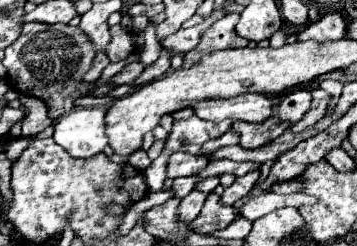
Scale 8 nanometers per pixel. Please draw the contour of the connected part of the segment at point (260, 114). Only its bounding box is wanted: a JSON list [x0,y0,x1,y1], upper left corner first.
[194,93,274,123]

